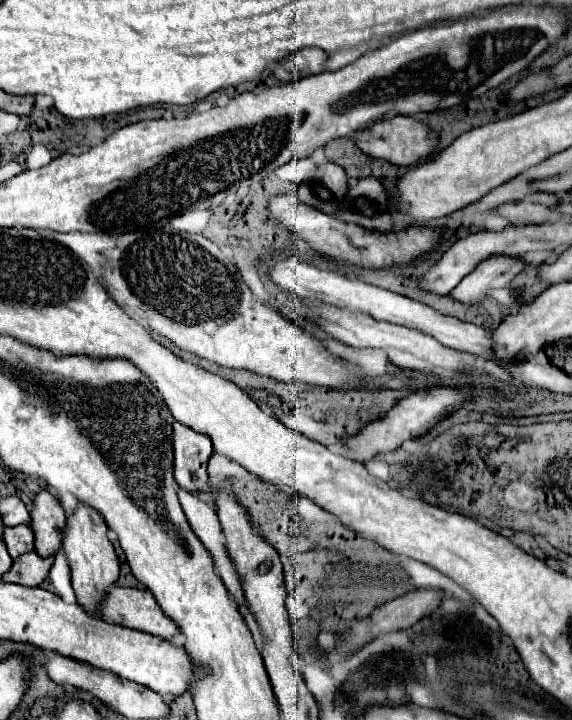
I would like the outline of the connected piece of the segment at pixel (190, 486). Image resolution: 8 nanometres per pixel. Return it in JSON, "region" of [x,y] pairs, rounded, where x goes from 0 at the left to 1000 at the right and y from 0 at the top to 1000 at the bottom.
{"region":[[[304,588],[304,663],[322,682],[353,682],[364,674],[360,643],[371,613],[339,596]]]}

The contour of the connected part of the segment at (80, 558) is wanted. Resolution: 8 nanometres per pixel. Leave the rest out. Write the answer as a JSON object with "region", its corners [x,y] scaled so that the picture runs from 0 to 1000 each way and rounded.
{"region":[[[136,699],[129,715],[119,721],[115,746],[112,746],[112,768],[122,779],[126,790],[126,815],[136,832],[136,840],[147,843],[154,854],[171,854],[175,835],[182,835],[182,818],[189,813],[199,813],[206,804],[206,774],[196,760],[196,754],[185,746],[189,732],[182,729],[182,721],[175,721],[175,713],[161,710],[157,704]]]}

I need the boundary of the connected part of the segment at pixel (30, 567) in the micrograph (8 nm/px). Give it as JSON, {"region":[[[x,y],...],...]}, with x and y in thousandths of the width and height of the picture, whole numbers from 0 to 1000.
{"region":[[[63,765],[45,768],[24,779],[21,790],[3,801],[3,807],[35,810],[42,815],[66,815],[84,801],[91,782],[94,782],[94,774],[73,776]]]}

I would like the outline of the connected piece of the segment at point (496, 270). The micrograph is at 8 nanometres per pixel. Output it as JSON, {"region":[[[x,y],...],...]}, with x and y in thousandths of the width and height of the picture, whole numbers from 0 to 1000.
{"region":[[[853,357],[853,363],[843,363],[825,379],[818,379],[794,401],[790,413],[804,421],[825,424],[839,421],[857,401],[867,399],[888,399],[892,390],[916,376],[920,365],[899,357]]]}

